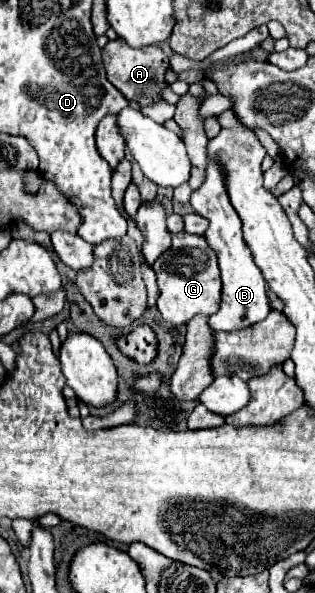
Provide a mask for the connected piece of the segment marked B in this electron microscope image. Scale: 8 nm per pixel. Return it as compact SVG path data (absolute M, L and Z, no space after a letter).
M208 156L208 168L206 168L206 180L198 190L192 192L190 204L192 208L210 220L208 230L204 232L208 244L218 254L218 264L222 272L222 304L220 310L208 318L208 324L214 332L218 330L240 330L246 326L252 326L260 320L264 320L270 312L268 296L266 296L266 282L262 272L256 268L252 254L242 238L242 222L238 220L238 214L234 212L234 206L230 204L230 196L226 196L226 176L224 168L218 160Z

